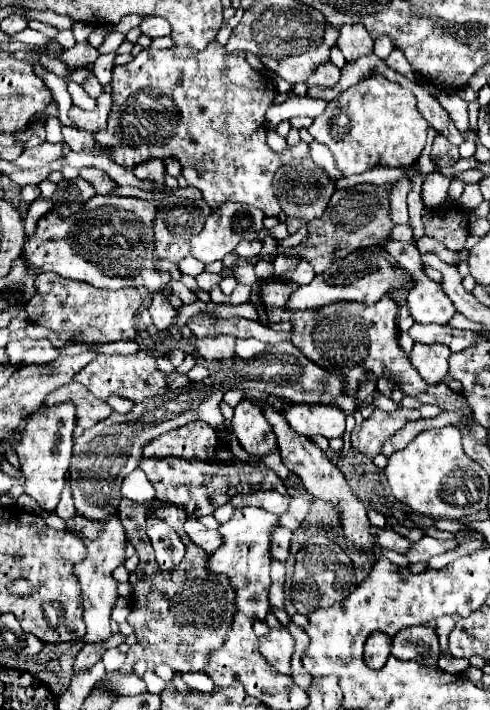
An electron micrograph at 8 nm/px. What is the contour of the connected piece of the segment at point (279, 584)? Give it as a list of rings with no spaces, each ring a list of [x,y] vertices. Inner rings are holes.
[[[273,558],[271,560],[271,572],[272,578],[268,592],[268,600],[270,606],[283,610],[285,606],[285,566],[283,566],[283,562],[279,562],[279,560]]]

